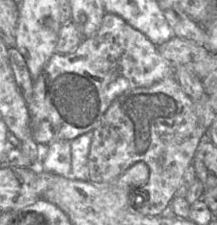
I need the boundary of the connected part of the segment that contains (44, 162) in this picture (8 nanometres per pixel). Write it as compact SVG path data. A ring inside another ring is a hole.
M57 140L48 145L38 144L38 167L41 171L69 177L71 145L68 140Z

